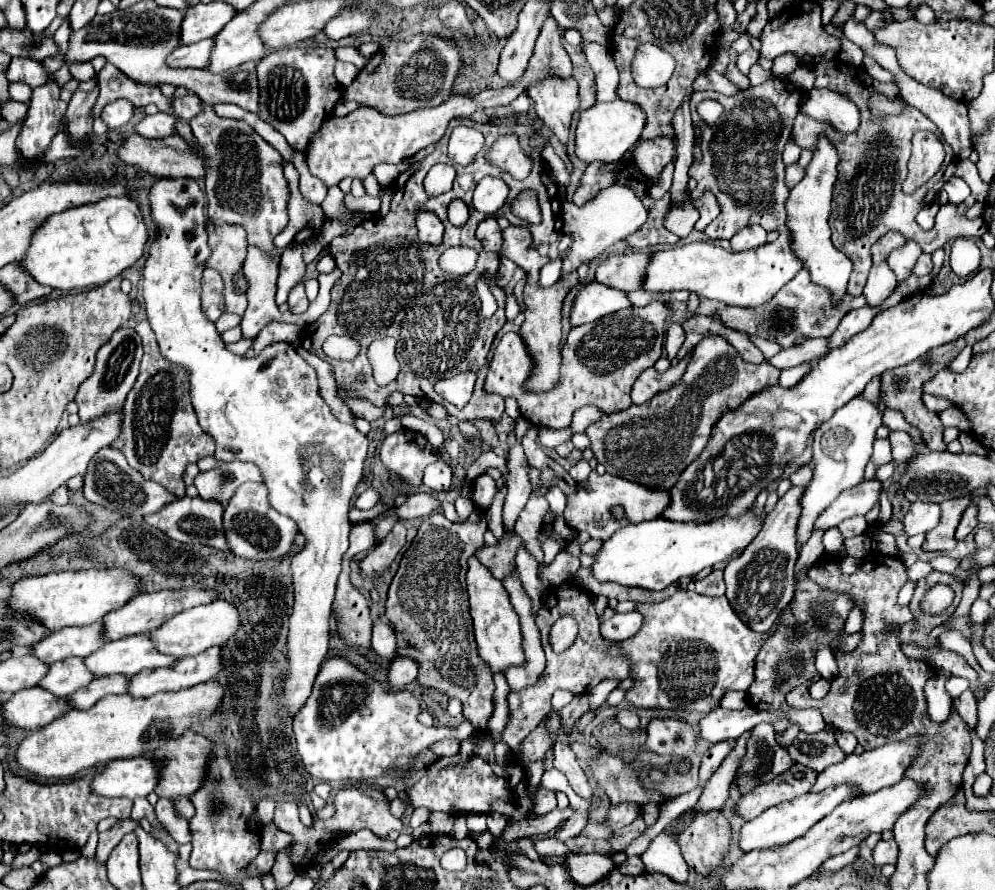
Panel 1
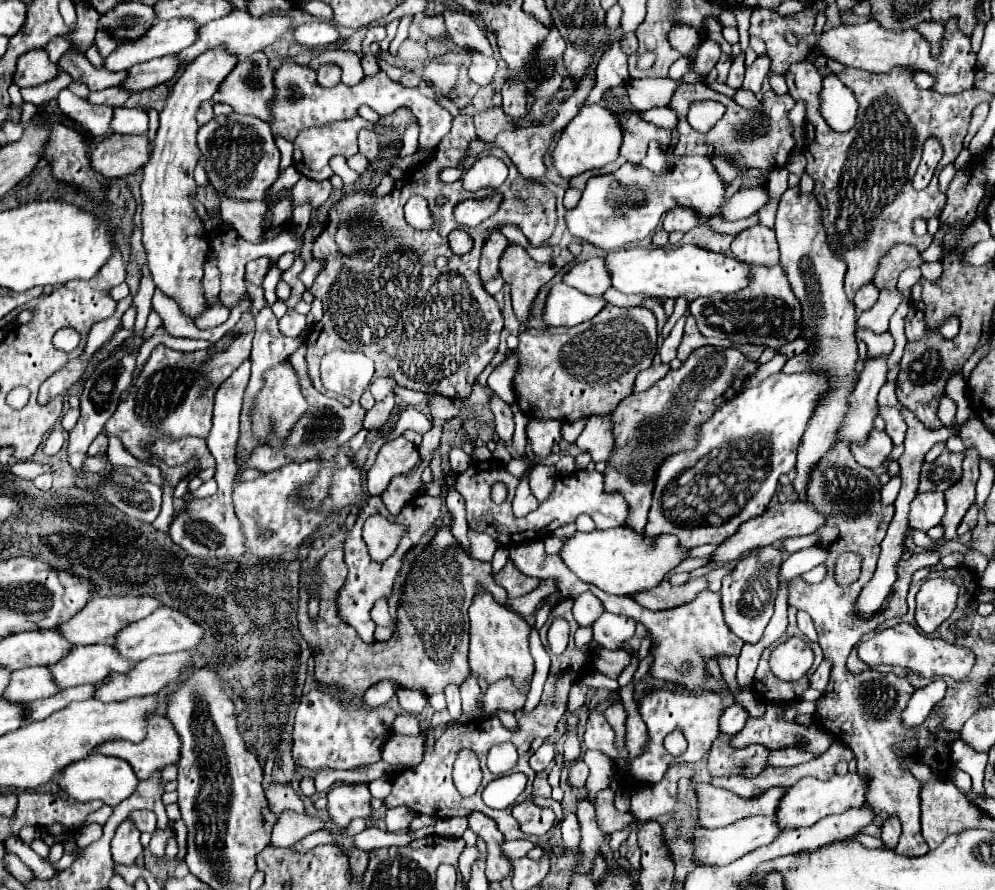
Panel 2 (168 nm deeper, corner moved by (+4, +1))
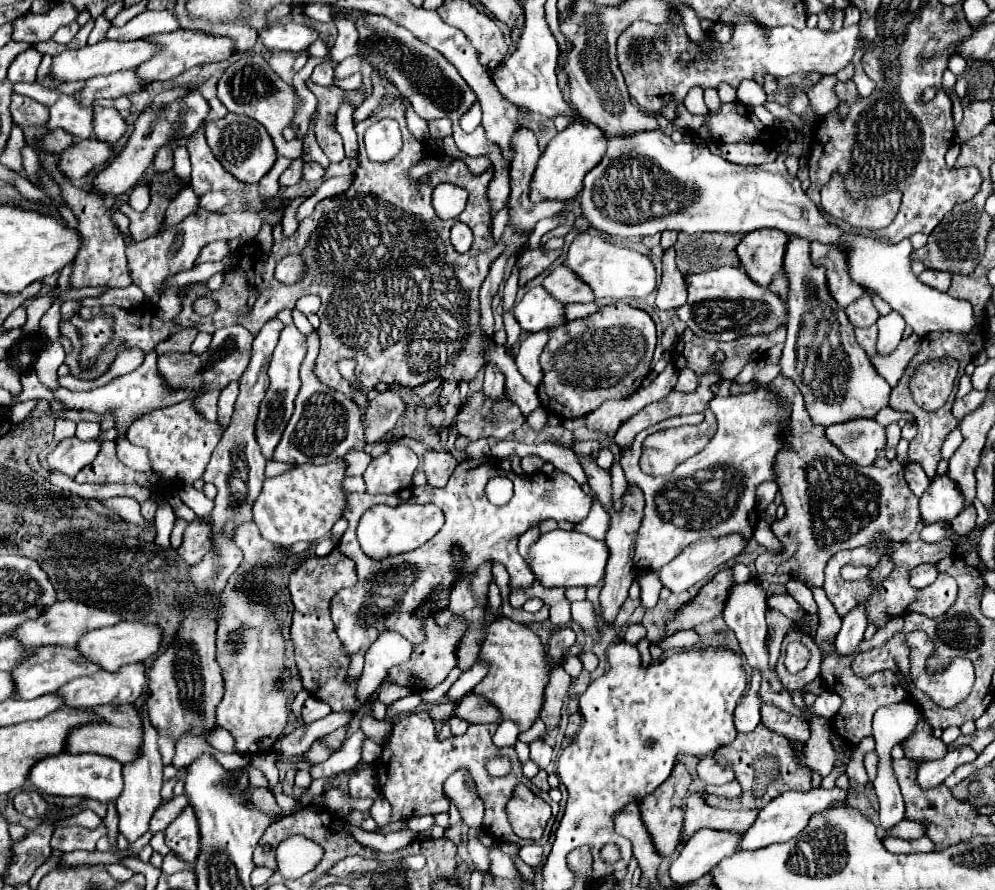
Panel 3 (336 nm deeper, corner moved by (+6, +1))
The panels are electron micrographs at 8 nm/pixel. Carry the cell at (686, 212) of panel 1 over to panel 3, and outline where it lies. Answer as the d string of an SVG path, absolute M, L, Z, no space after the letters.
M669 248L663 252L663 280L657 290L657 308L671 310L683 306L687 300L687 290L679 268L675 266L675 250Z

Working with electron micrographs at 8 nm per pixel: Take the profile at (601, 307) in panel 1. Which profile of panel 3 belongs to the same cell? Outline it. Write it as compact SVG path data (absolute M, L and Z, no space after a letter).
M543 286L531 288L515 308L515 318L527 332L565 324L565 304L557 302Z

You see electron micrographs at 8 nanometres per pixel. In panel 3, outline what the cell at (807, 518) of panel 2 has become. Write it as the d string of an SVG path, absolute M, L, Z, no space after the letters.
M729 534L725 538L699 538L697 542L693 542L691 546L687 546L675 560L671 560L669 564L665 564L659 570L661 582L663 586L667 586L671 592L683 592L689 586L693 586L695 582L703 580L705 576L709 576L711 572L715 572L715 568L723 566L725 562L737 558L739 554L745 552L749 542L741 542L741 538L737 538L737 534Z

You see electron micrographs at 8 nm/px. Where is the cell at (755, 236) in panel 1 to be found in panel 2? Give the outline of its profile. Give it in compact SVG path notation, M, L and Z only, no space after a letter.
M755 224L739 232L731 242L731 252L733 252L733 258L749 264L761 264L761 266L779 264L775 230L763 224Z

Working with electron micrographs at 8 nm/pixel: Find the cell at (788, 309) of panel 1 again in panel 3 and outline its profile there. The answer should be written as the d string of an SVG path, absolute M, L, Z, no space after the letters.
M723 266L693 274L687 282L689 298L677 308L677 316L701 338L727 342L741 336L773 334L777 328L787 324L787 308L781 296L765 286L757 286L757 282L753 282L741 266Z

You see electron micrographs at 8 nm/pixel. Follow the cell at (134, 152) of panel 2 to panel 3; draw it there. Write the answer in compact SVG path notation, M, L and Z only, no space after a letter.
M89 138L63 150L59 156L59 168L71 180L77 182L79 178L85 178L97 166L103 166L111 156L113 156L111 144L97 142L97 138Z

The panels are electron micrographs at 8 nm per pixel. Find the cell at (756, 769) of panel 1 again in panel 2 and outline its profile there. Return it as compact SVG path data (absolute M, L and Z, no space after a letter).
M783 748L783 750L773 750L769 754L769 766L799 766L815 756L811 752L799 750L799 748Z

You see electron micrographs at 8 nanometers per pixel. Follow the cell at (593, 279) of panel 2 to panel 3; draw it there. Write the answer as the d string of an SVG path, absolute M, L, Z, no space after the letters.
M565 264L557 266L545 280L543 280L543 288L555 296L557 300L569 304L569 302L593 302L593 290L589 290L589 286L585 286L585 282L581 282L581 278L577 278L577 274L573 274L573 270L569 270Z

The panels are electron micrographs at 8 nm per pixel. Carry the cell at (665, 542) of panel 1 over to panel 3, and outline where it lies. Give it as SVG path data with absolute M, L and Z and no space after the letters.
M553 530L543 534L531 548L531 570L541 580L543 586L595 586L605 578L605 566L609 560L609 550L603 540L595 540L577 530Z

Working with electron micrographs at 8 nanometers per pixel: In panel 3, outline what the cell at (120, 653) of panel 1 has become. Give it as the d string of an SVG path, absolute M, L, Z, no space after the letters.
M39 646L33 650L33 656L29 660L25 660L23 664L19 664L13 670L13 680L15 680L15 698L21 700L31 700L43 694L53 694L57 692L63 684L67 684L73 678L79 676L89 676L99 672L101 666L93 666L91 662L85 662L85 658L81 658L81 654L77 654L77 648L69 648L69 646Z

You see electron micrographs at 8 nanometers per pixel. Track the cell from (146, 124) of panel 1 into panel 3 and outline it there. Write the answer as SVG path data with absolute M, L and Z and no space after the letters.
M93 108L95 122L93 122L93 134L97 140L103 142L117 142L127 132L127 118L117 112L115 108Z

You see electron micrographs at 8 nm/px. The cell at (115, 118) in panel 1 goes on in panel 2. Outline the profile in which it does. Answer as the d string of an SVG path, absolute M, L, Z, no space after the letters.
M69 88L61 90L59 98L61 98L63 114L67 114L67 118L71 118L79 126L83 126L91 136L99 138L99 136L105 136L109 132L111 110L113 110L111 106L89 104L87 100L71 94Z

